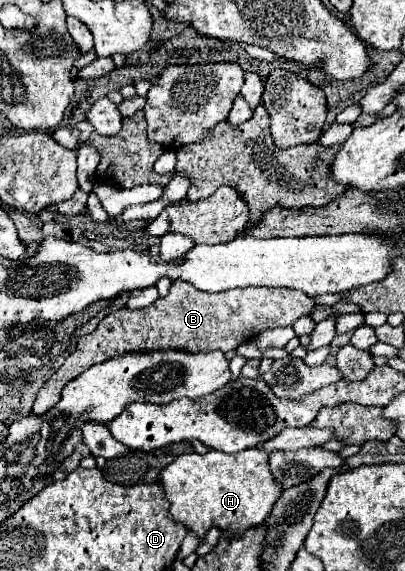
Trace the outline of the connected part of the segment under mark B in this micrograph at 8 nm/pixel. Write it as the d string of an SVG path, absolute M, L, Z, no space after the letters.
M172 281L166 297L156 299L144 309L118 309L106 315L98 327L82 337L74 353L62 363L62 367L40 387L32 413L42 415L60 401L62 387L84 373L90 365L102 363L106 359L124 355L124 353L146 353L146 351L166 351L178 349L188 353L202 351L222 351L228 353L240 343L254 339L266 329L288 327L298 317L304 317L312 311L314 299L300 291L292 289L270 289L270 287L246 287L232 289L222 293L206 293L194 289L186 281Z

